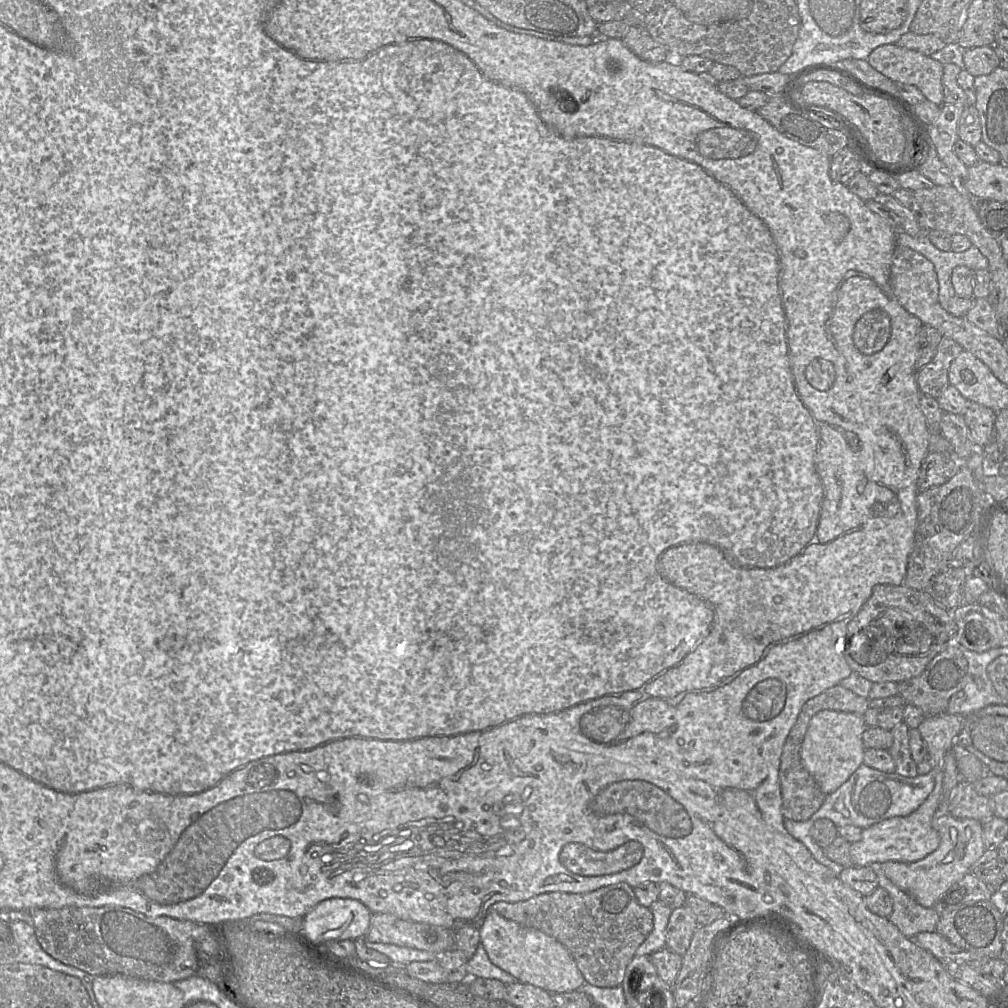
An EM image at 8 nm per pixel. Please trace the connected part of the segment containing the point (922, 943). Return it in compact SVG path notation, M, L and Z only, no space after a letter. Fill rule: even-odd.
M936 931L919 933L913 939L918 946L930 952L941 964L951 961L964 963L965 961L979 961L988 958L961 950Z

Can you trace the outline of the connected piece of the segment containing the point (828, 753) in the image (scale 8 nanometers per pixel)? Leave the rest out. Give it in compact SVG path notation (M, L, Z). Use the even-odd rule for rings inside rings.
M822 710L812 717L801 745L801 761L825 795L837 790L863 764L863 733L867 727L862 715L849 712Z

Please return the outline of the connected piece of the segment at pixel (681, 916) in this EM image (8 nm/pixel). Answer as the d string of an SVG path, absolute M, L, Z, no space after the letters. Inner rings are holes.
M683 905L672 911L666 927L666 945L669 950L683 956L688 950L698 924L692 910Z

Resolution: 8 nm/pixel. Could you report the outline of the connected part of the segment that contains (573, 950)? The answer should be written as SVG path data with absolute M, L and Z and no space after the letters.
M626 883L588 893L549 892L515 903L497 902L490 909L556 939L568 949L585 981L597 987L621 986L628 964L653 929L651 910L638 902Z

